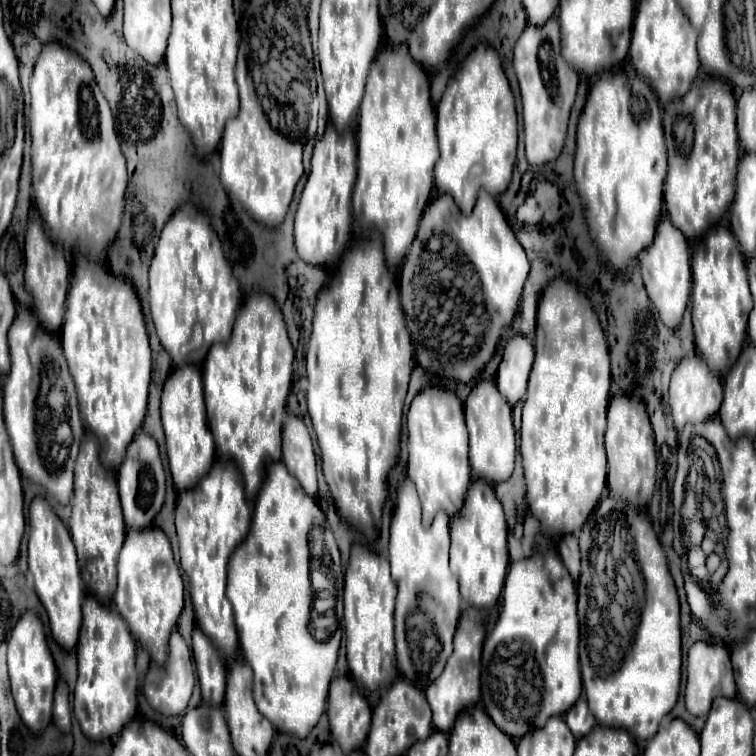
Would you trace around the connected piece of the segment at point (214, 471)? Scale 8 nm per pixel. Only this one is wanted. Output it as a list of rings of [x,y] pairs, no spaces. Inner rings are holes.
[[[220,461],[212,465],[194,489],[182,491],[176,503],[176,531],[180,543],[180,565],[188,575],[196,625],[212,641],[218,653],[228,661],[238,653],[238,633],[234,627],[232,605],[226,597],[226,569],[232,551],[246,539],[250,531],[252,509],[240,493],[240,481],[232,469],[224,469]]]

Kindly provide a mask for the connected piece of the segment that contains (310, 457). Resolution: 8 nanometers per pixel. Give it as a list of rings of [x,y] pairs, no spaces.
[[[288,417],[282,433],[282,463],[300,481],[302,489],[316,495],[316,455],[310,433],[300,417]]]

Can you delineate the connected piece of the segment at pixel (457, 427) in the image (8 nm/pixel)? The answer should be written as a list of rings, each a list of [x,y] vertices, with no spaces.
[[[428,387],[414,397],[408,411],[408,451],[408,479],[416,485],[424,525],[428,527],[438,511],[444,511],[450,519],[454,519],[464,507],[472,475],[468,465],[468,431],[464,425],[464,409],[462,401],[452,391]]]

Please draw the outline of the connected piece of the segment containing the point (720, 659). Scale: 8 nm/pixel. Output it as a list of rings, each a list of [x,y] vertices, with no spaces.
[[[704,641],[694,643],[688,651],[686,669],[688,669],[688,683],[686,683],[684,699],[686,699],[686,711],[692,717],[706,717],[716,697],[728,697],[728,699],[736,697],[734,673],[732,673],[732,663],[730,663],[730,655],[726,647],[710,645]]]

